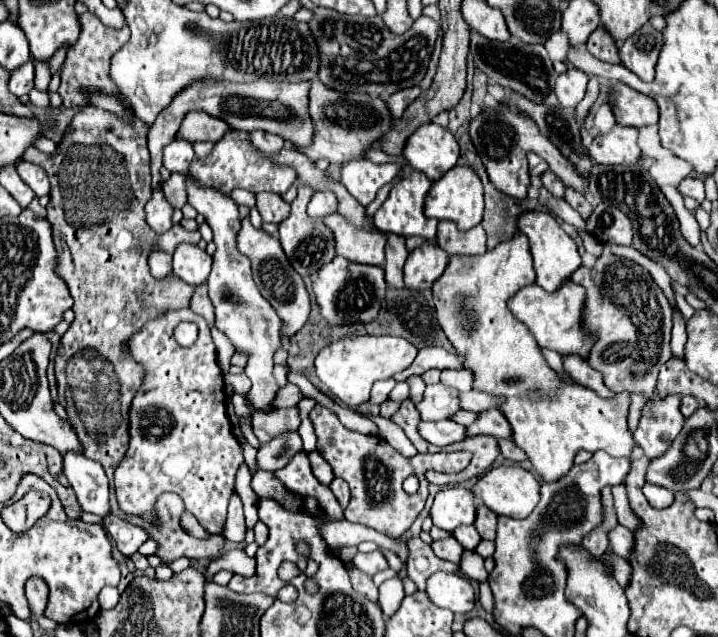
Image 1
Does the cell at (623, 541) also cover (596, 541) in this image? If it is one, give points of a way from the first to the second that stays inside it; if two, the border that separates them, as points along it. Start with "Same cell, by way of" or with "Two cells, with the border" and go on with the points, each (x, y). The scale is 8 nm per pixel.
Two cells, with the border (609, 551), (608, 533), (610, 533), (610, 531), (612, 531), (619, 523)

